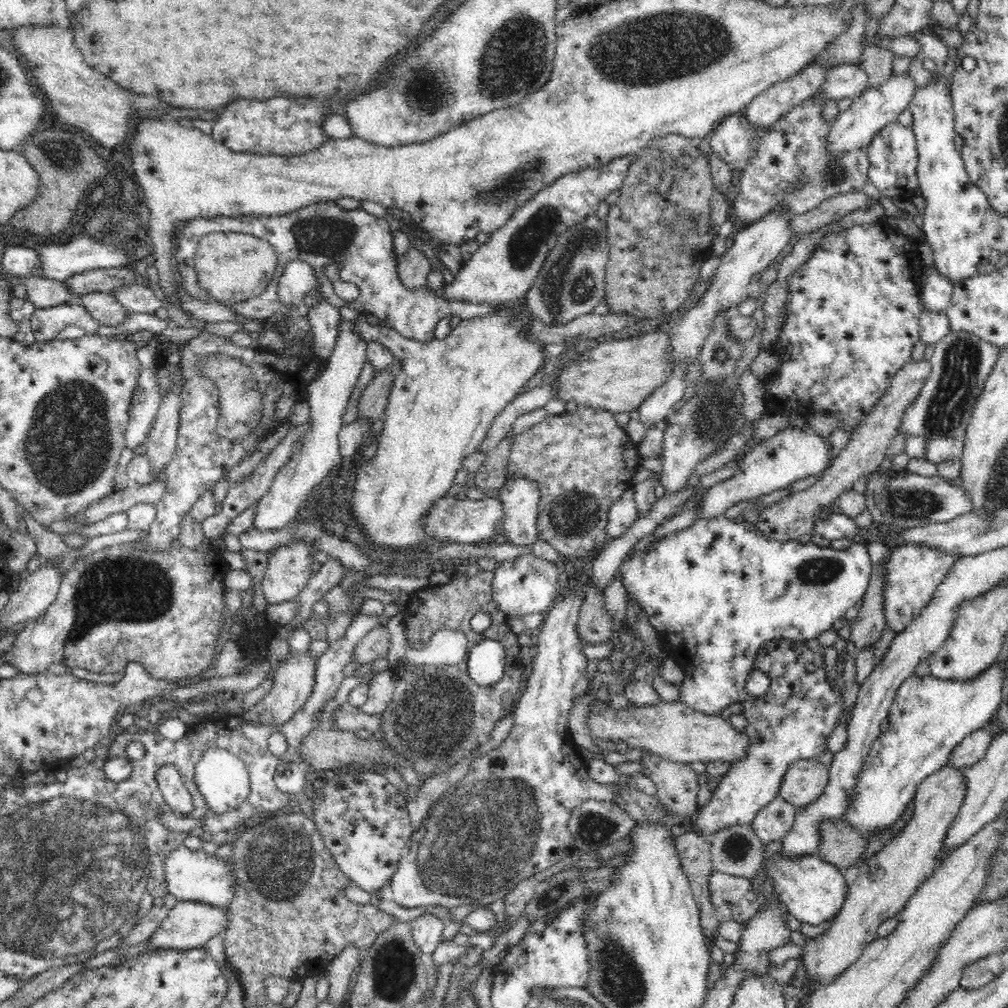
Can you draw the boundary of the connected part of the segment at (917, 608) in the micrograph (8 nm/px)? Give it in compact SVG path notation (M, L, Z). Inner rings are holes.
M900 544L894 548L890 561L884 566L886 586L884 586L884 608L887 624L896 633L906 631L930 604L934 592L942 580L950 574L952 566L959 560L952 554L940 552L924 544Z

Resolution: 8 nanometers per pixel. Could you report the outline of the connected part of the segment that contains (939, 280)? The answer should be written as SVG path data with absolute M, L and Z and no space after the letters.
M933 267L930 273L927 282L921 286L921 308L932 312L945 312L952 298L954 284Z

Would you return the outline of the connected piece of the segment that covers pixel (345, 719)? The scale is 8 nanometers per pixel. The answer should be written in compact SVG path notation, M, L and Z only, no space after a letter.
M349 702L340 705L335 711L335 726L341 731L356 732L364 728L373 735L379 735L382 726L381 714L366 714Z

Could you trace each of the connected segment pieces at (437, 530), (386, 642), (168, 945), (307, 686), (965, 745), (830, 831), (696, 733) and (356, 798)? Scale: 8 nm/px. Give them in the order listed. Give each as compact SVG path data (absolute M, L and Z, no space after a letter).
M445 495L431 508L425 519L424 536L431 536L443 542L460 544L488 543L493 536L502 530L505 518L503 503L500 498L484 498L484 500L469 500L465 497Z
M378 625L358 643L352 656L352 662L368 664L377 658L387 658L391 647L391 635L387 626Z
M179 901L169 910L164 922L151 936L146 949L151 953L156 949L188 950L194 947L204 947L212 936L222 934L228 925L225 907L216 907L196 901Z
M308 653L296 654L289 657L274 672L273 684L270 691L263 696L253 707L244 711L237 720L242 720L254 726L266 726L266 724L284 724L298 712L308 700L315 685L317 661Z
M980 728L980 730L972 732L952 750L947 766L963 769L964 767L976 765L986 756L986 751L993 738L992 733L985 729Z
M844 819L826 820L820 822L820 844L818 844L818 853L824 855L824 860L837 867L851 869L858 862L858 858L866 852L868 839L862 837L852 825L849 825Z
M596 700L596 704L588 711L588 729L593 740L622 740L630 749L640 747L643 748L642 752L682 764L715 761L732 764L747 758L750 739L745 732L734 728L723 714L704 714L690 708L681 700L672 703L661 701L656 706L648 707L629 705L627 709L620 711L605 707Z
M365 771L324 775L321 791L314 800L314 821L324 844L340 870L370 894L382 886L390 887L392 875L402 858L404 846L412 834L412 823L405 796L384 776L382 771Z

